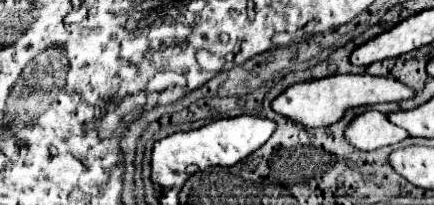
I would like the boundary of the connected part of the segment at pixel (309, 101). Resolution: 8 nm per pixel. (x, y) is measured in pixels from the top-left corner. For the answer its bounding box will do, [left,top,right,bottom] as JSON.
[271,75,415,127]

